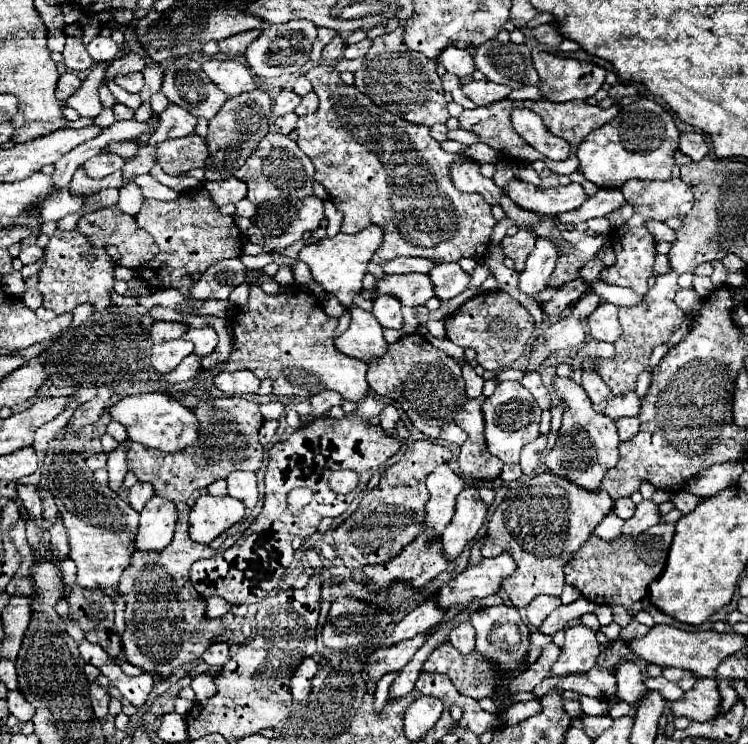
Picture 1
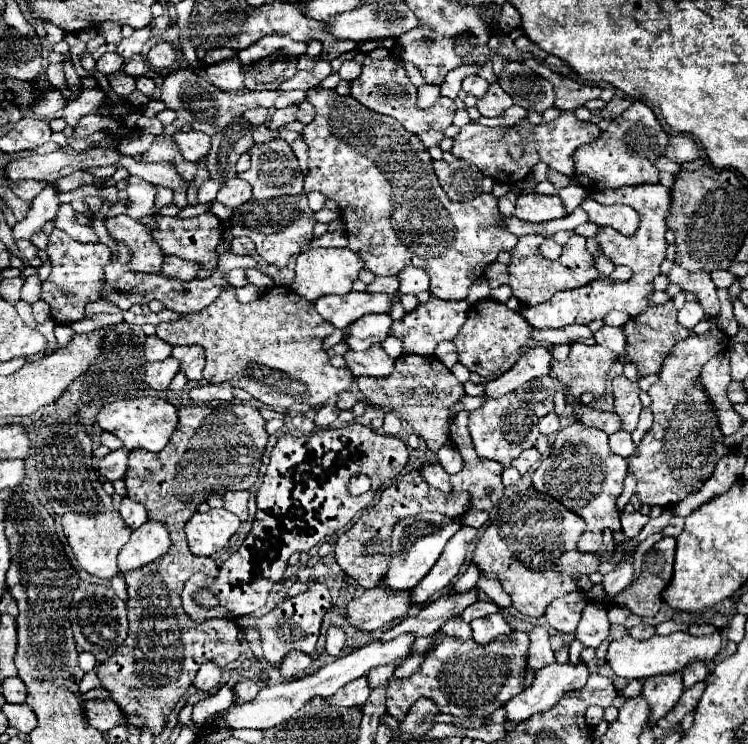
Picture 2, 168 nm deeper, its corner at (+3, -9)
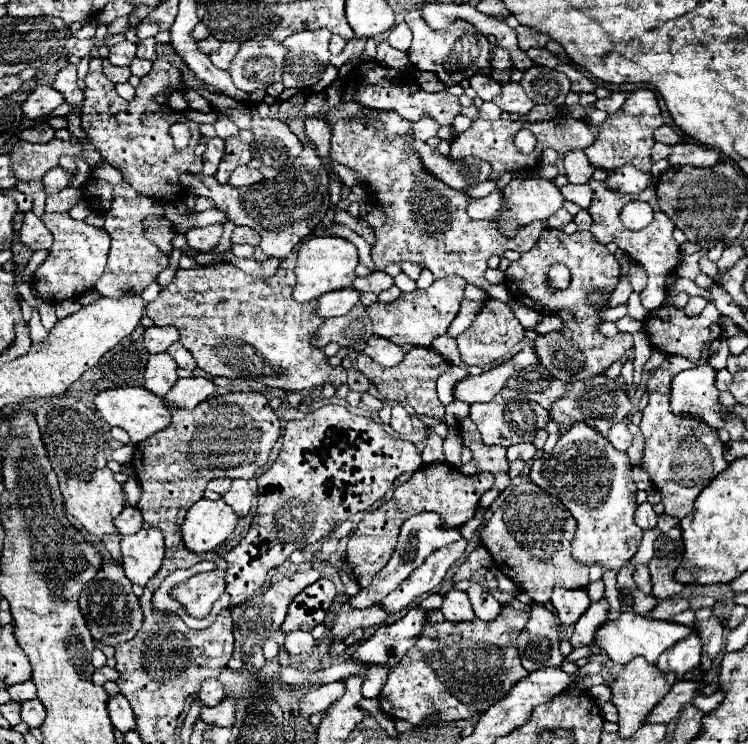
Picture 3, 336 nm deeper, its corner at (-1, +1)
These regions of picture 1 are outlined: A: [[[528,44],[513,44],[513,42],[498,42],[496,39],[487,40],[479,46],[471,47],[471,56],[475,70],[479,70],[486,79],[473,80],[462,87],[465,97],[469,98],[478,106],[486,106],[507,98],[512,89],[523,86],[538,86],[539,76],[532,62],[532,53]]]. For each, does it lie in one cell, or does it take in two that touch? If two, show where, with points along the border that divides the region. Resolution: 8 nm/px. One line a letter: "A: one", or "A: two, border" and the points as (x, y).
A: two, border (486, 79), (506, 84), (511, 89)

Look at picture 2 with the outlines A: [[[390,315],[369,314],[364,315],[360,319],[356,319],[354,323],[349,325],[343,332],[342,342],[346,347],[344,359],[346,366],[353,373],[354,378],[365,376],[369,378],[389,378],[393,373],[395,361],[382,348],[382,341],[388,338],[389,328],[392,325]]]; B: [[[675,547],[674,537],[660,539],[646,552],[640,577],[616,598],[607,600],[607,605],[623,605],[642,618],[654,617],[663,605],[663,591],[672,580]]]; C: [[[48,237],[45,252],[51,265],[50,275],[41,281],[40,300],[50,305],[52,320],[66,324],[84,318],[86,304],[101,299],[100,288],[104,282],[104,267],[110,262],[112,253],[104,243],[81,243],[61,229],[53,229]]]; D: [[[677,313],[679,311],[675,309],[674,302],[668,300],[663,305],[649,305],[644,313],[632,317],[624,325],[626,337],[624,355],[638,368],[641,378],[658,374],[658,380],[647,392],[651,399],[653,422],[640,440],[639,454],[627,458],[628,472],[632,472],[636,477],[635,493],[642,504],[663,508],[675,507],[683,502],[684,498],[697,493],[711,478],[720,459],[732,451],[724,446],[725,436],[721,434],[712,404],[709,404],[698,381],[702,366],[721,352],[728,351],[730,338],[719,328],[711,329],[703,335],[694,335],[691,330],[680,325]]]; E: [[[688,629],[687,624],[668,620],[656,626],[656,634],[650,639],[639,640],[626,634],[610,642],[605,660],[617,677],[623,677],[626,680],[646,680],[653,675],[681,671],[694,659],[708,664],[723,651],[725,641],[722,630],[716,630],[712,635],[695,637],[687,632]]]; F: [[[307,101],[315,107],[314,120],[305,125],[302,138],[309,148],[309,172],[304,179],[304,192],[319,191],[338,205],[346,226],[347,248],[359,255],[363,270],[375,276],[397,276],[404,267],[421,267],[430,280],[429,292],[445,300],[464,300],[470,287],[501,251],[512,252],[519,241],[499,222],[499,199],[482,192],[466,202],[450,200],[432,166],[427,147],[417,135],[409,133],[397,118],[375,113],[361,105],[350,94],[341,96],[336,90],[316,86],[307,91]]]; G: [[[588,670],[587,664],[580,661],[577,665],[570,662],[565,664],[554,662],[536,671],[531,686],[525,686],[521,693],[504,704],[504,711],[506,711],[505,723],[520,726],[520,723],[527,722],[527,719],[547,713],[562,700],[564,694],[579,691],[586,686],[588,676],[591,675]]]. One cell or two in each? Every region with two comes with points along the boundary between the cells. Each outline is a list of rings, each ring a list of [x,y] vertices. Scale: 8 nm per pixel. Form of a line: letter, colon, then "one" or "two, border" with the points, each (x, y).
A: two, border (380, 344), (375, 343), (364, 350), (346, 350)
B: one
C: one
D: two, border (693, 334), (679, 341), (674, 346), (673, 352), (663, 362), (658, 374)
E: two, border (686, 632), (671, 632), (667, 635), (655, 634)
F: one
G: one

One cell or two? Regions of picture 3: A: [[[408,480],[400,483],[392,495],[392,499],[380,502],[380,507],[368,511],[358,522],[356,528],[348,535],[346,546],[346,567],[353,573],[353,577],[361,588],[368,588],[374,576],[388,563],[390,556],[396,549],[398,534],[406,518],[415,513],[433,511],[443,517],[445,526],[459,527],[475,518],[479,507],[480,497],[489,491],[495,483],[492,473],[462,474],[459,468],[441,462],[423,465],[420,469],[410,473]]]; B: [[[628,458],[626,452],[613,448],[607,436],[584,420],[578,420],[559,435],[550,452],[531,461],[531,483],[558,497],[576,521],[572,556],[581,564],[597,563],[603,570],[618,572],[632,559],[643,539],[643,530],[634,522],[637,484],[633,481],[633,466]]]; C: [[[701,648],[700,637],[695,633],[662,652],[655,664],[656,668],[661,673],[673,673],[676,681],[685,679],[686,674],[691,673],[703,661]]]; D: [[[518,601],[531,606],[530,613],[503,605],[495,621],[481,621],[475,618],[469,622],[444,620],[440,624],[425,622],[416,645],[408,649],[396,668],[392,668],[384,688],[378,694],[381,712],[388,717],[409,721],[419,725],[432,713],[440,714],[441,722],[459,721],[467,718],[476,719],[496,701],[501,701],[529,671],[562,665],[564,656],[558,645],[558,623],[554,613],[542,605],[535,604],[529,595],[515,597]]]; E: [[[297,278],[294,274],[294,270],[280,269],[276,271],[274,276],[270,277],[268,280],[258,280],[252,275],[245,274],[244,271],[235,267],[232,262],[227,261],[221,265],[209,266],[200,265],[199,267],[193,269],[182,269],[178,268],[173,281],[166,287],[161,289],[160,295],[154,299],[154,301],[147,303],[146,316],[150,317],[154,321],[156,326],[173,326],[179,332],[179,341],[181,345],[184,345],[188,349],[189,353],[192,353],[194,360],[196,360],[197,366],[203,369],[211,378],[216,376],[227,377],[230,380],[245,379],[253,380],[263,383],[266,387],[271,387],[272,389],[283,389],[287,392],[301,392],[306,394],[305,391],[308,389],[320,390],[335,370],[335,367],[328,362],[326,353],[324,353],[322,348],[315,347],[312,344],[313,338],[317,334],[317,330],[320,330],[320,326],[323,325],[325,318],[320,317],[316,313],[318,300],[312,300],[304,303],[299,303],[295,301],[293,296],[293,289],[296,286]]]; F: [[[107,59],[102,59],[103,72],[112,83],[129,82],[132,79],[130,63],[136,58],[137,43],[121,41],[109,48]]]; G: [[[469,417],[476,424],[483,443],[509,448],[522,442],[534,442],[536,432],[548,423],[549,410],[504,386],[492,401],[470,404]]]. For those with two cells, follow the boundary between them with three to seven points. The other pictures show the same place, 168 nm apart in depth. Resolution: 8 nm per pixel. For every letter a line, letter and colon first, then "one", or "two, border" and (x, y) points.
A: one
B: one
C: one
D: two, border (529, 614), (515, 642), (521, 664), (529, 670)
E: one
F: two, border (107, 57), (113, 64), (129, 66)
G: one

